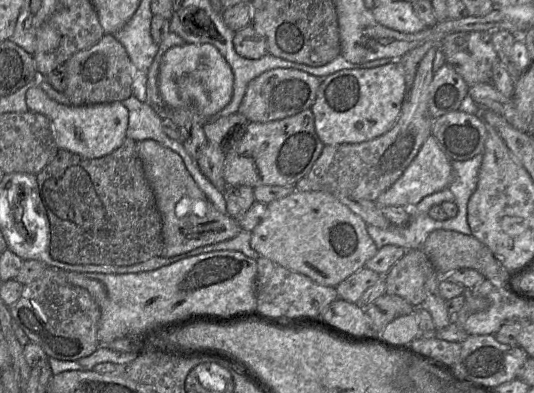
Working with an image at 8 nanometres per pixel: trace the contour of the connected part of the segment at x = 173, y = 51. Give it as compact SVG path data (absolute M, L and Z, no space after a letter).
M185 42L171 47L161 59L158 86L168 108L192 108L202 115L214 115L231 101L233 85L234 76L230 65L211 44Z

